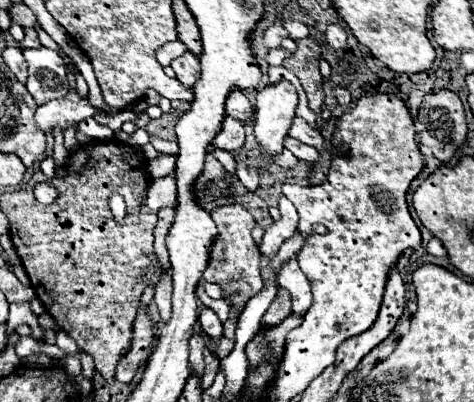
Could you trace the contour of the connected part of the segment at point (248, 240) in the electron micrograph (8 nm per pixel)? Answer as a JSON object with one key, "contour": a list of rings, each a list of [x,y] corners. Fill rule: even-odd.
{"contour":[[[241,204],[215,208],[211,212],[211,216],[217,224],[219,238],[213,246],[209,266],[203,272],[203,280],[221,286],[223,298],[231,300],[233,308],[231,308],[229,318],[223,322],[223,336],[225,338],[235,338],[235,328],[237,328],[239,314],[245,310],[247,300],[263,288],[263,280],[261,280],[261,272],[259,272],[261,254],[259,254],[259,248],[257,248],[255,240],[251,238],[251,230],[255,228],[255,220],[253,220],[253,216],[249,216],[249,212]]]}

